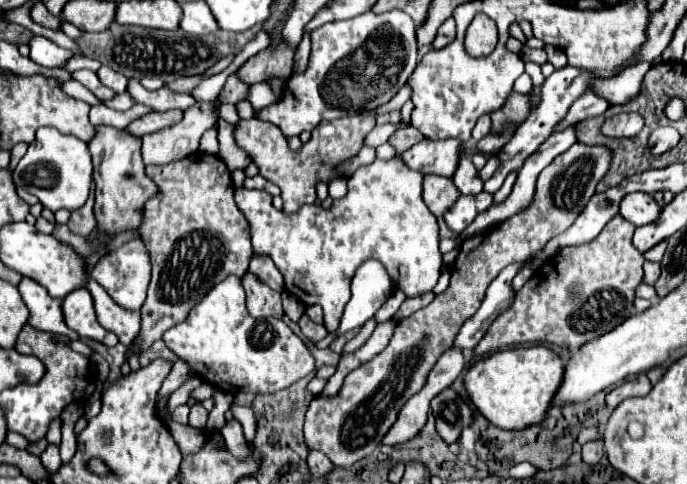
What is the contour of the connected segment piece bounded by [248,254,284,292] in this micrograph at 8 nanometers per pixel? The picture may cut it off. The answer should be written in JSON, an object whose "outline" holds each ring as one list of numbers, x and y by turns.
{"outline":[[256,254,250,260,250,268,248,270,258,274,258,278,262,278,262,282,266,282,272,290,284,292,284,278,282,278,280,270,276,268,276,264,270,260,268,254]]}

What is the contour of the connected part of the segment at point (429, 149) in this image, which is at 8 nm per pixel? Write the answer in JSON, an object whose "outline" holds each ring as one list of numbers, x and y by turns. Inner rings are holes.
{"outline":[[450,138,446,142,422,140,416,146,402,152,400,156,408,168,418,170,422,174,452,176,458,166,458,154,460,154,460,142]]}

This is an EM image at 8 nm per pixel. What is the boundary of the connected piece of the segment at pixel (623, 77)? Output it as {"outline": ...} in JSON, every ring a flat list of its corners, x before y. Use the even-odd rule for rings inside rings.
{"outline":[[640,62,618,74,618,78,610,78,610,80,598,78,590,82,590,86,594,86,598,94,602,94,608,100,608,104,622,104,634,98,634,94,638,94,646,70,650,70,650,62]]}

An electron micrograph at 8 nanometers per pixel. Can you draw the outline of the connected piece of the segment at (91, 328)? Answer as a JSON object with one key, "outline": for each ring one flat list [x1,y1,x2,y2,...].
{"outline":[[76,290,74,294,70,294,70,298,64,298,62,312,64,312,66,326,78,332,82,340,96,340,96,342,102,342,104,346,118,344,118,338,106,332,98,324,96,312,94,312,94,300,88,290]]}

